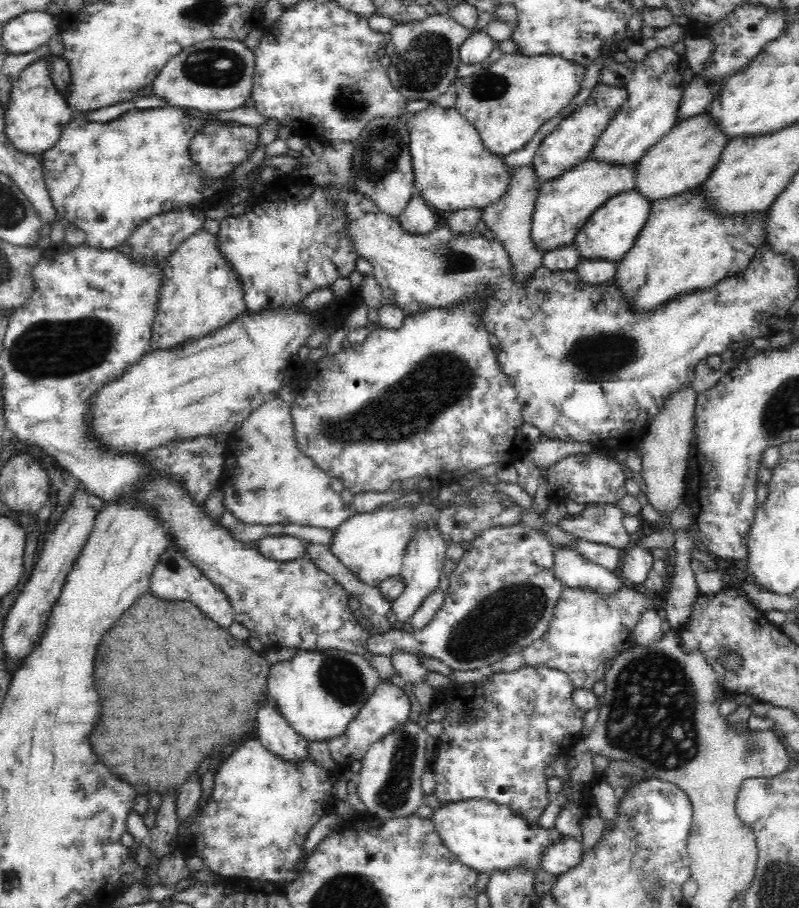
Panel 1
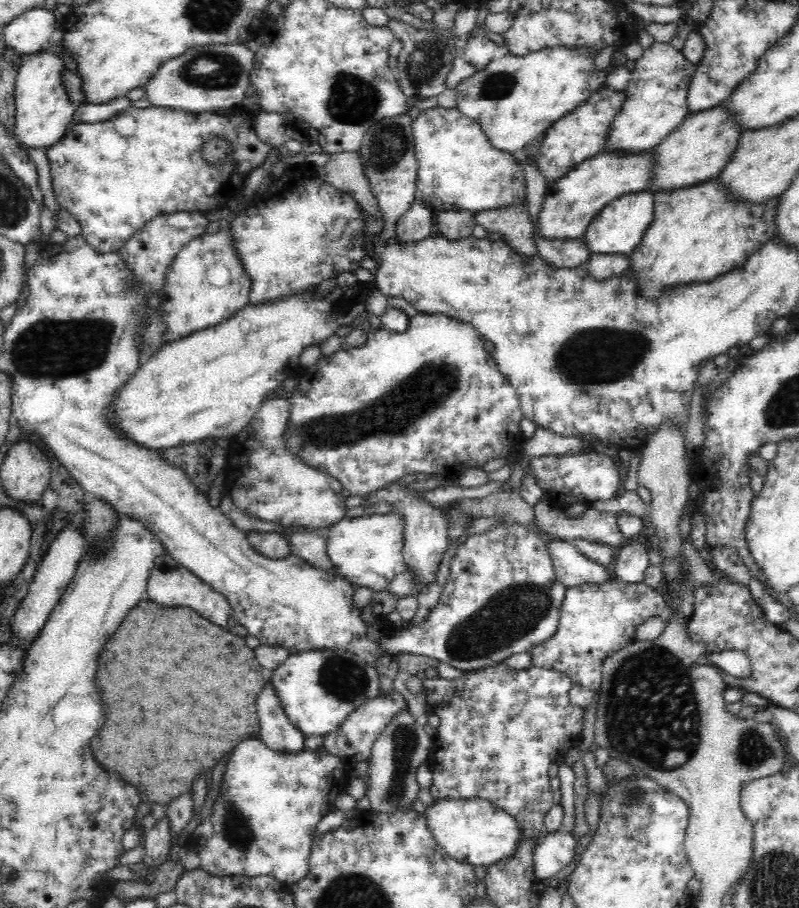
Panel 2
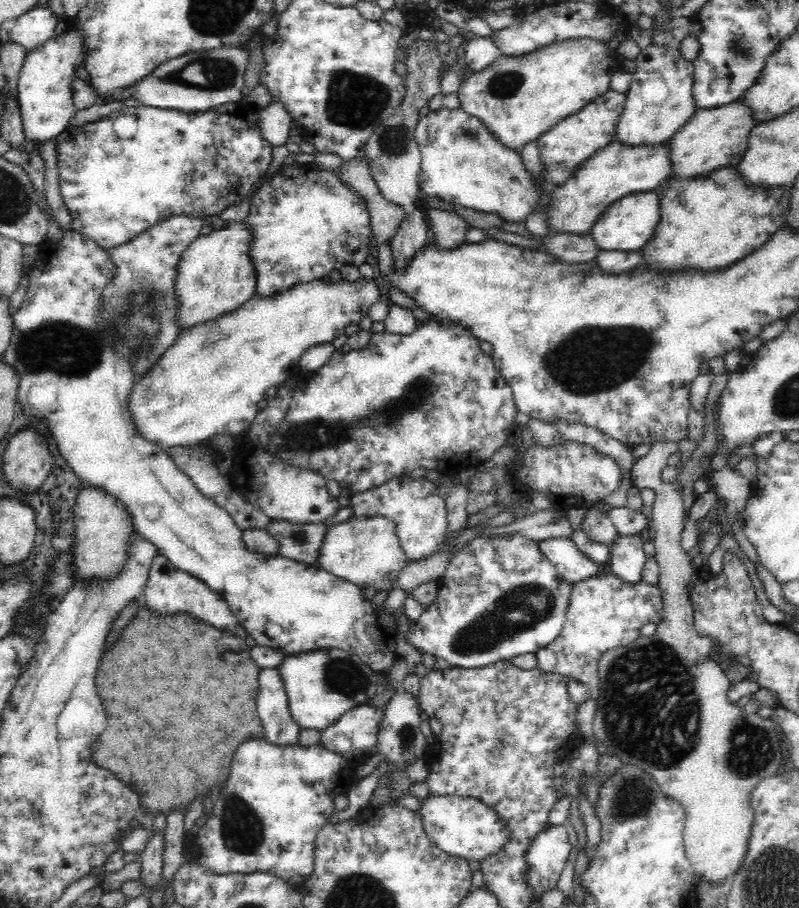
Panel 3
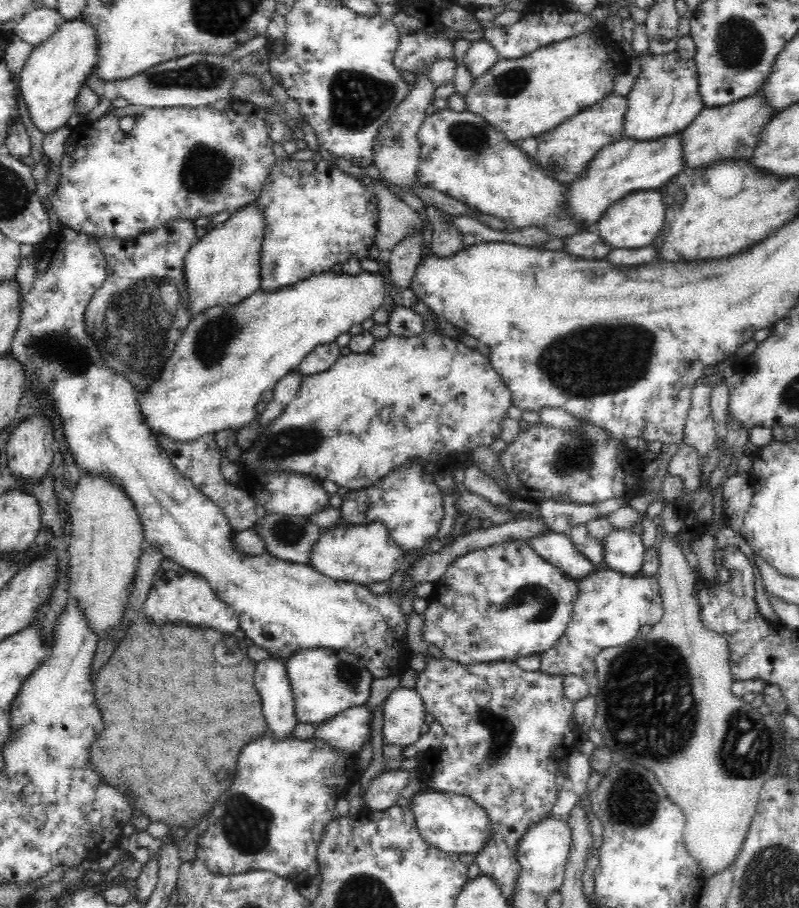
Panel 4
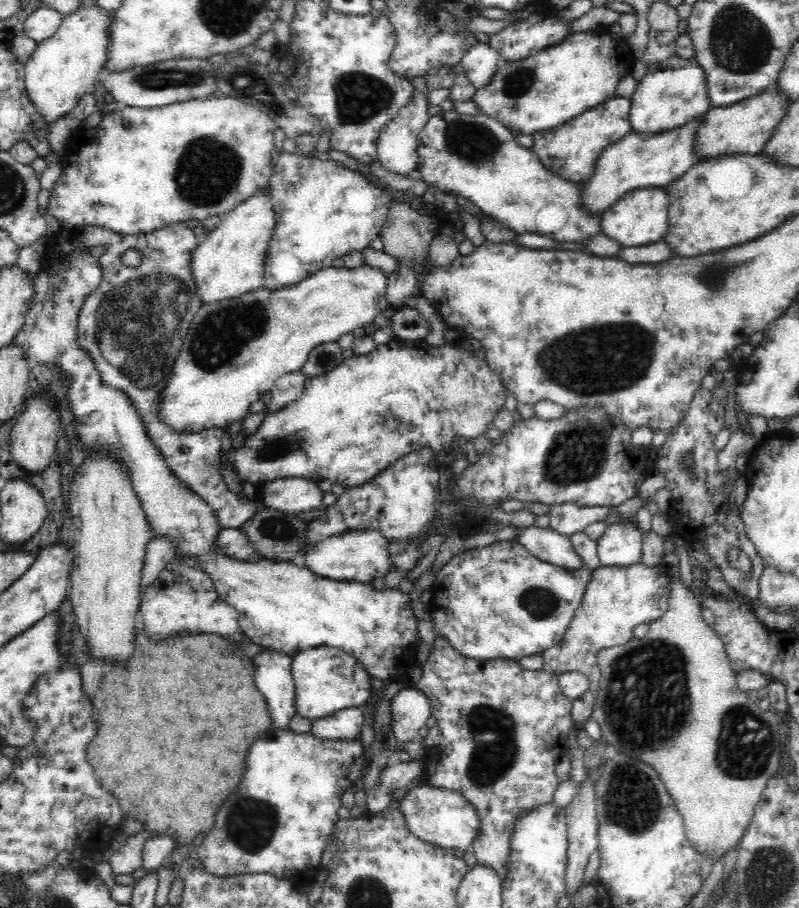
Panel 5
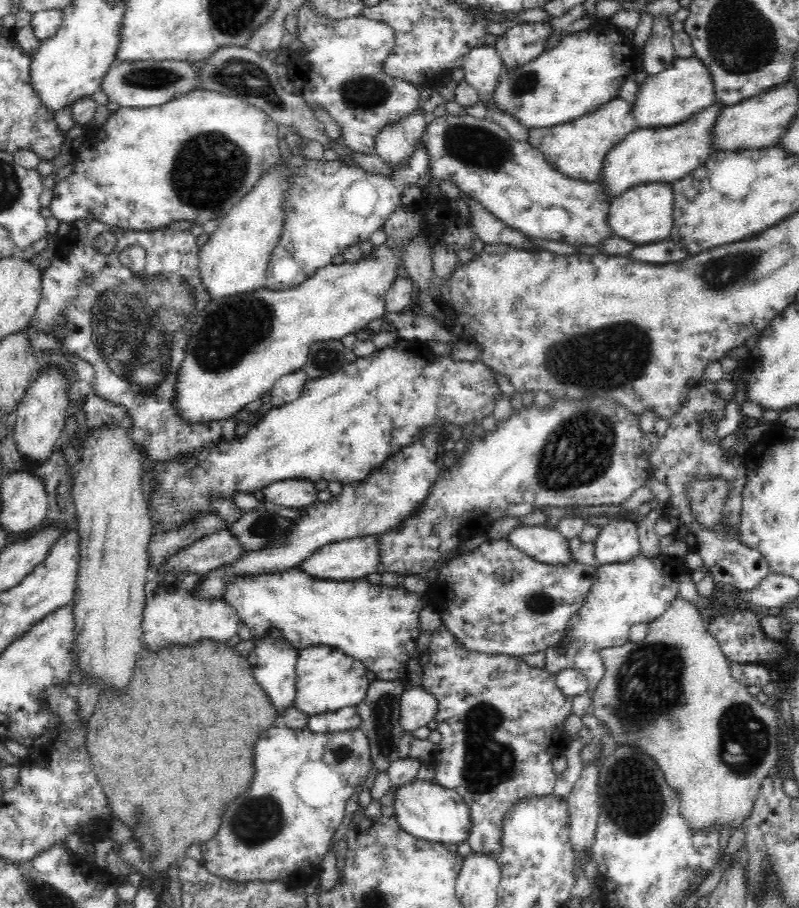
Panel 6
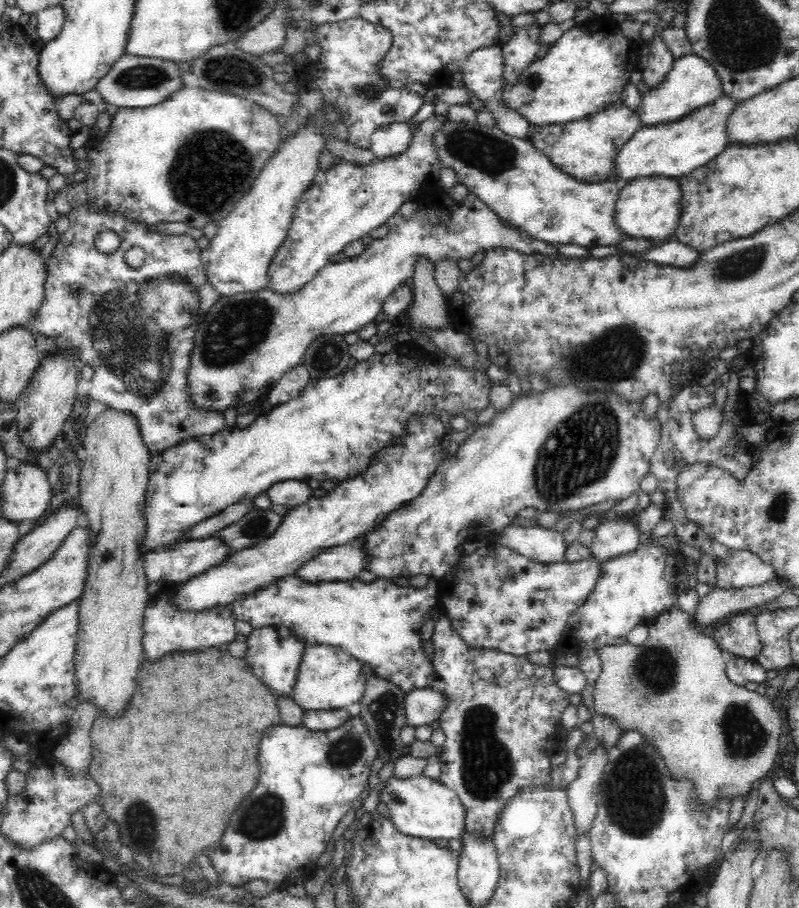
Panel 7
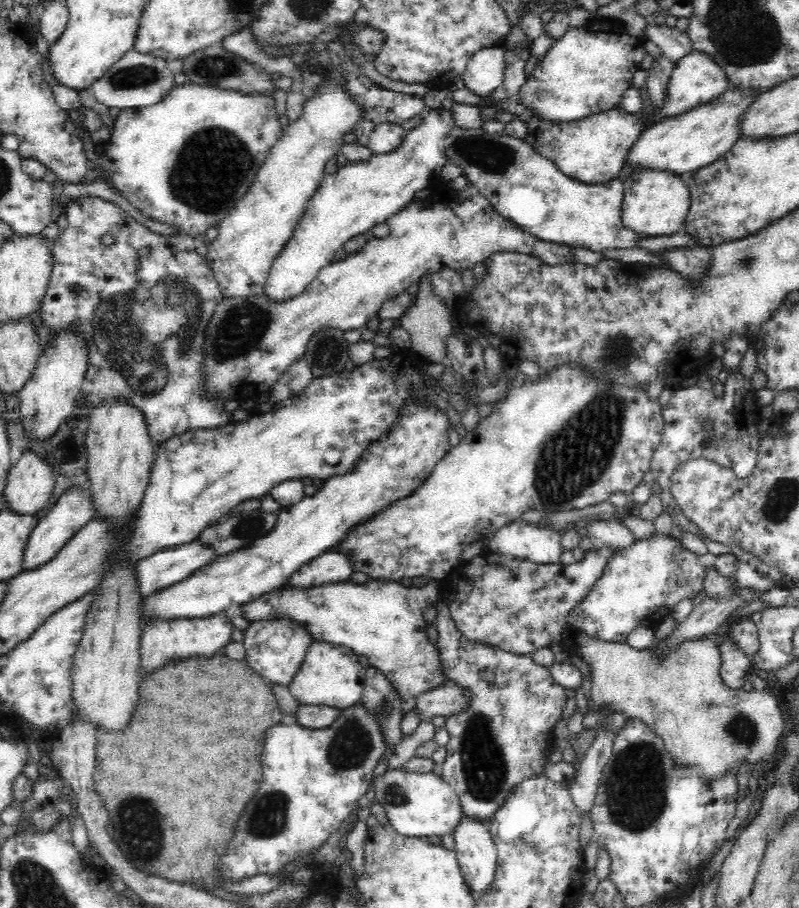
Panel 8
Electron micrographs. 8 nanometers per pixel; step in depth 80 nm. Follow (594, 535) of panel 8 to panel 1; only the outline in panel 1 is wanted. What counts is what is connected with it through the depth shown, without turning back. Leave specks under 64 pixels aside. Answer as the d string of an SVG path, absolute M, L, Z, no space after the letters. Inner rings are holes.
M642 545L632 546L623 551L618 574L625 582L642 584L652 570L652 562L657 552Z

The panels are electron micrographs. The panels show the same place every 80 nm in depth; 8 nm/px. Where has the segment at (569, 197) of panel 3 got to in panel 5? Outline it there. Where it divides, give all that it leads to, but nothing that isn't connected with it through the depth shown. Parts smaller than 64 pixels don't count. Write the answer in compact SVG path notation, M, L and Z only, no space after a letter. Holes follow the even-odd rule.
M705 114L690 120L689 123L681 127L661 132L658 135L639 134L631 131L626 136L623 136L622 140L611 144L595 161L595 169L590 180L582 183L583 194L580 196L580 205L583 207L583 210L586 210L587 214L601 215L611 204L626 196L627 192L646 187L663 188L678 177L684 176L695 164L702 162L702 159L699 159L699 155L696 154L694 149L695 132L699 127L702 116L705 116Z

